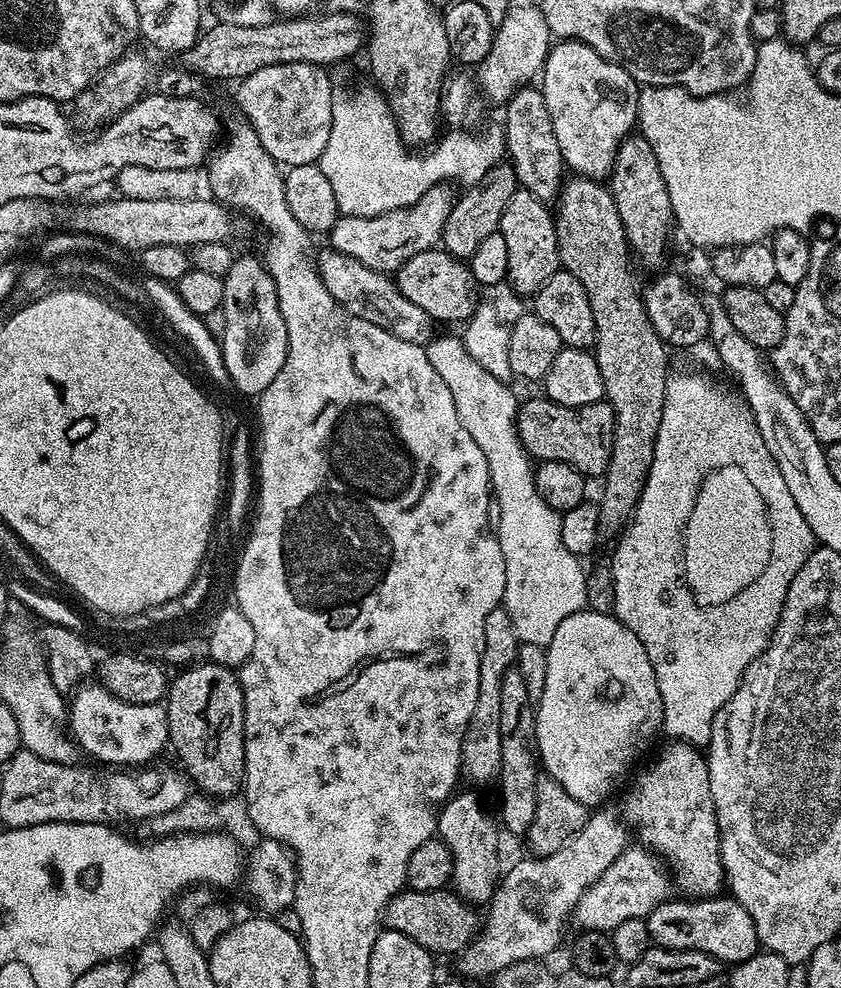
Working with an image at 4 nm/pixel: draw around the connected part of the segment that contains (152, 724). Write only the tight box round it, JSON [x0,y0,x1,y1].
[68,682,169,766]

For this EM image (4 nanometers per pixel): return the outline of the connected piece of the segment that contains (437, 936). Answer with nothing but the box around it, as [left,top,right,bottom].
[382,890,482,954]

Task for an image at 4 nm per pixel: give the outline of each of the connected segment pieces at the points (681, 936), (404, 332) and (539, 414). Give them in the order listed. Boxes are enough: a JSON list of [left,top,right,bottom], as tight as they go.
[[646,895,761,966],[314,246,433,345],[516,398,614,478]]

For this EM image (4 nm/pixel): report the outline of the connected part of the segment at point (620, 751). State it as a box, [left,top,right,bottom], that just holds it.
[535,610,664,806]

